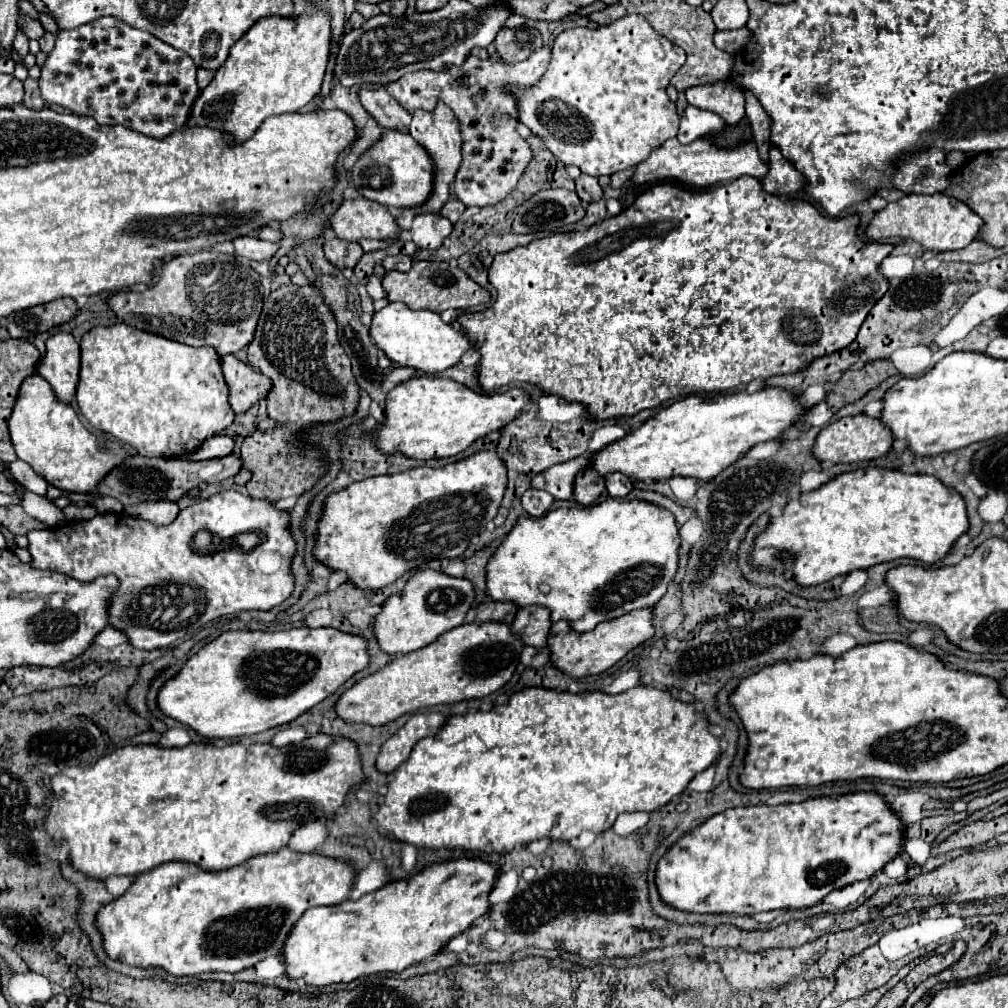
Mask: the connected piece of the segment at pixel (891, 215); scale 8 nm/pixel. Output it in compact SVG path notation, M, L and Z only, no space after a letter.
M908 194L898 202L888 202L882 210L874 214L864 234L870 240L900 236L922 244L926 250L946 252L968 246L980 232L982 218L976 216L964 202L948 198L944 194Z

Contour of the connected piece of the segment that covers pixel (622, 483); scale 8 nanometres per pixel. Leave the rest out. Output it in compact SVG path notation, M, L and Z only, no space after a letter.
M612 472L610 476L606 476L606 490L612 498L624 498L632 490L632 482L620 472Z

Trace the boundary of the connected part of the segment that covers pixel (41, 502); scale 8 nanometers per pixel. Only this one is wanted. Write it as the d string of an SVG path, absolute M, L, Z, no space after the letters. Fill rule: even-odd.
M24 492L22 508L26 512L30 512L30 516L42 520L48 526L56 526L56 524L60 524L64 520L64 514L62 514L62 510L58 506L54 506L48 498L42 498L42 496L32 494L32 492Z

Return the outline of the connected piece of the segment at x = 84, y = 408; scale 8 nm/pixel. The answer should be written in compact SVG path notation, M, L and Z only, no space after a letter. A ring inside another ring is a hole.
M120 322L114 326L96 326L80 342L82 364L76 386L76 400L82 416L98 430L116 436L134 446L142 456L178 458L192 454L204 440L222 434L234 422L234 410L228 402L228 384L222 374L222 360L216 348L188 346L150 332L130 328Z

